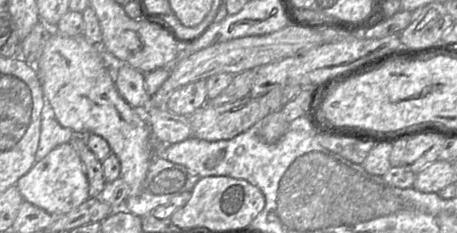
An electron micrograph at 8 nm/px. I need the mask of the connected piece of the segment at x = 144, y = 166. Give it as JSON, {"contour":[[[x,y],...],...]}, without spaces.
{"contour":[[[55,33],[34,67],[56,120],[73,130],[75,135],[97,134],[103,137],[121,163],[120,177],[129,185],[129,196],[138,196],[155,153],[155,139],[143,112],[132,107],[118,92],[104,62],[103,52],[101,45],[89,43],[84,36],[68,37]]]}

